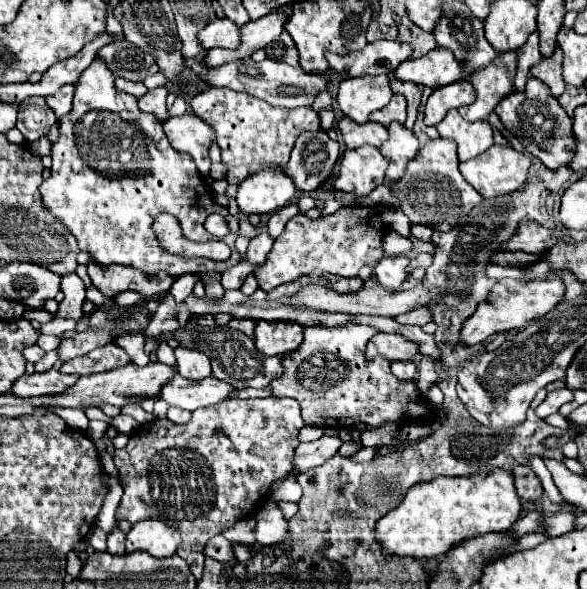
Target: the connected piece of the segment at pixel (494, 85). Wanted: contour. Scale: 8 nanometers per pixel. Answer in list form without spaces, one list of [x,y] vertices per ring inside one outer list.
[[[502,52],[498,54],[498,60],[494,60],[494,64],[488,64],[486,68],[474,72],[470,76],[470,84],[476,90],[476,102],[458,108],[462,118],[470,122],[486,120],[488,114],[494,110],[494,106],[514,90],[512,86],[514,74],[516,74],[516,52]]]

